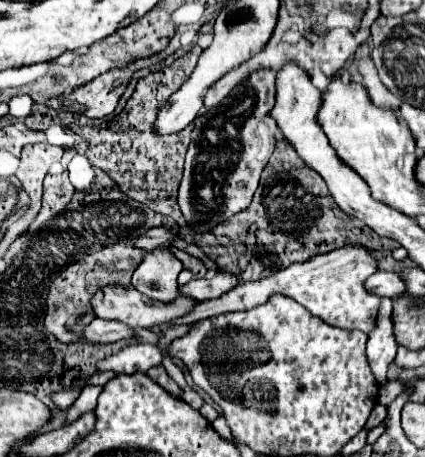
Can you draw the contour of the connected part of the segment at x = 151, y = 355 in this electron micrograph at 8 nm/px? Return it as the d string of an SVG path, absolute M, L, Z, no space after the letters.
M134 344L98 362L98 370L114 370L118 374L146 372L152 366L160 366L162 356L164 352L160 352L158 344Z

